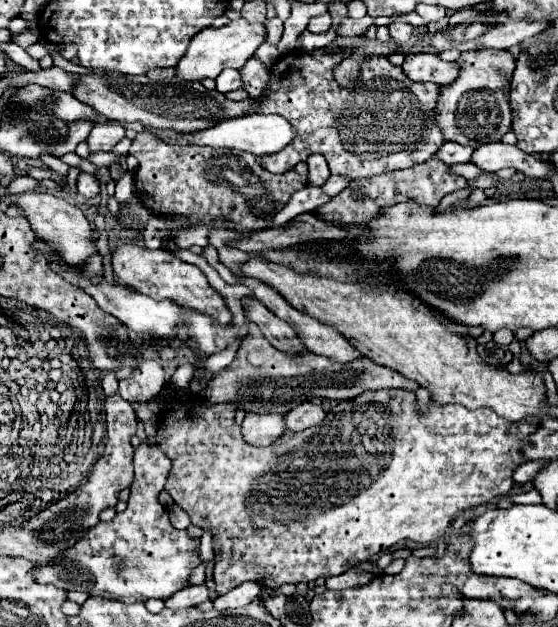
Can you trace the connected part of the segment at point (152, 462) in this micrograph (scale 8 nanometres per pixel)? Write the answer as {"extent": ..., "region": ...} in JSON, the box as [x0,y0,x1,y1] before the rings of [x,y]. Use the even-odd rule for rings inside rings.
{"extent":[35,442,201,604],"region":[[[143,442],[135,448],[135,480],[131,484],[131,496],[127,510],[119,512],[109,524],[99,522],[87,532],[87,540],[69,548],[57,556],[55,562],[47,566],[35,566],[35,580],[41,584],[53,584],[63,590],[83,590],[89,596],[101,596],[111,600],[121,600],[125,604],[131,602],[145,602],[149,598],[167,600],[181,588],[189,586],[189,578],[193,570],[201,564],[199,556],[199,538],[191,538],[187,530],[177,530],[169,522],[167,510],[159,504],[159,493],[165,488],[171,460],[159,450],[157,444]]]}

